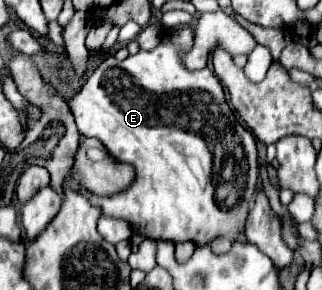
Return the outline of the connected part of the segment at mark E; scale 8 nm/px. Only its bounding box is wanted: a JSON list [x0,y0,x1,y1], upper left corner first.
[68,27,258,245]

